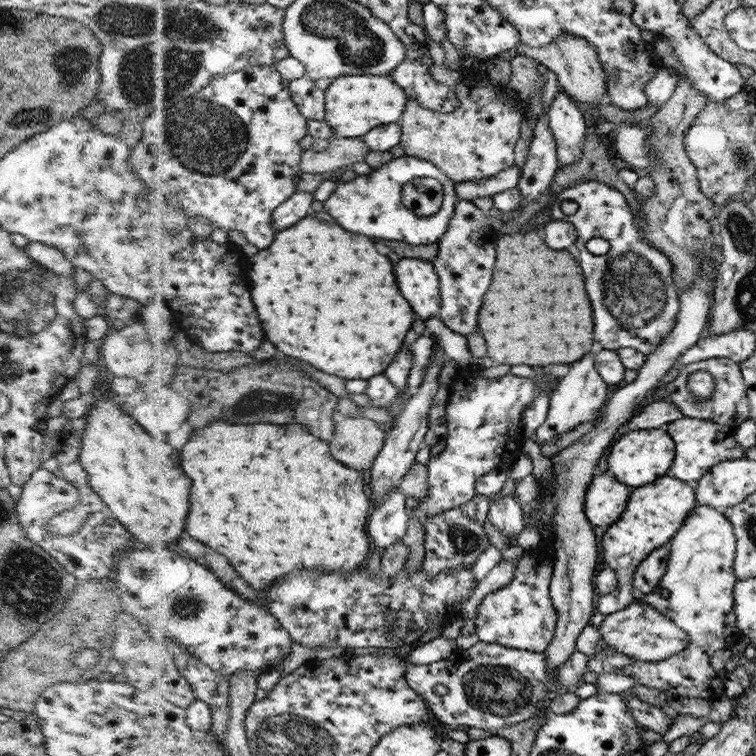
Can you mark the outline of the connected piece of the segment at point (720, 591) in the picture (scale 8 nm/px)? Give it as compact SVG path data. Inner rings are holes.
M699 504L689 512L689 518L683 527L668 542L670 545L668 570L665 572L656 590L645 595L637 595L641 602L649 604L660 614L667 616L678 628L686 631L689 638L688 646L678 654L660 660L658 662L638 662L628 666L612 669L606 667L606 671L614 674L621 672L635 678L642 686L658 688L666 694L668 700L682 698L704 698L707 701L714 701L724 697L723 675L715 670L710 661L716 651L726 649L728 638L736 632L736 617L732 610L732 590L736 590L734 582L737 582L737 573L734 570L736 563L737 539L736 530L732 521L725 516L723 510L714 508L711 505Z

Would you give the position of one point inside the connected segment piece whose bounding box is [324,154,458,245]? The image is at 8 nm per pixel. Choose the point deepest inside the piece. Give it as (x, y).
(371, 204)

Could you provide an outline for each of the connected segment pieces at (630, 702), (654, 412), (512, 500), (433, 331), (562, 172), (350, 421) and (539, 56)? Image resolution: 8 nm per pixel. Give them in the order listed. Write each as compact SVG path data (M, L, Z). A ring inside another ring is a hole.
M632 689L620 692L620 694L625 698L630 714L637 720L639 725L661 734L665 734L670 728L674 720L664 714L661 708L652 707L648 703L640 701Z
M663 398L644 406L642 412L638 416L634 416L628 423L626 428L620 428L618 434L626 434L642 429L660 429L662 424L674 423L685 417L684 413L680 413L677 405L674 405L671 398Z
M510 494L492 502L489 508L490 522L504 536L513 538L513 544L517 544L517 536L525 528L522 505L519 504L515 494Z
M440 318L426 319L424 324L426 333L438 339L438 345L446 358L455 360L459 366L485 369L496 365L488 355L479 358L472 356L468 350L466 337L450 330Z
M596 130L594 133L587 134L582 148L582 156L572 164L567 164L557 169L553 176L554 182L563 189L576 186L574 182L598 181L624 195L624 199L631 206L636 220L644 217L642 204L637 193L622 178L619 171L610 163L605 144L600 139L601 132Z
M341 418L336 420L337 433L332 442L334 456L356 468L368 472L381 455L389 439L389 432L370 418Z
M565 32L552 44L532 48L532 46L522 43L518 45L516 51L518 55L538 60L543 69L550 70L556 74L560 88L579 105L599 104L607 101L606 75L597 56L597 48L594 48L592 44L588 44L584 36L576 36L573 32Z

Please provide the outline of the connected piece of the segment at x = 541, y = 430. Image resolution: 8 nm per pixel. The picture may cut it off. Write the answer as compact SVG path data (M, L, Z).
M590 352L586 360L573 362L568 374L560 378L560 382L553 388L549 398L547 420L536 429L534 440L541 447L554 436L560 436L579 424L596 420L600 416L600 409L604 406L604 402L607 402L606 398L608 398L608 384L597 371L596 352Z

